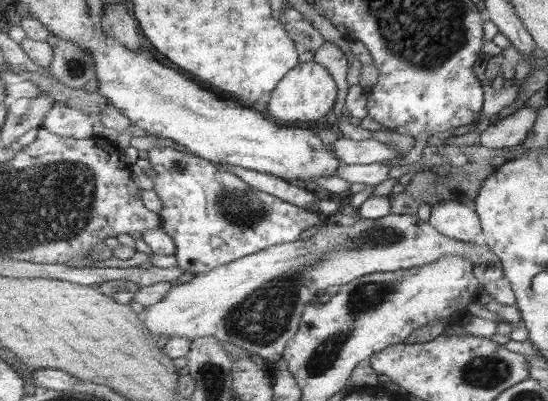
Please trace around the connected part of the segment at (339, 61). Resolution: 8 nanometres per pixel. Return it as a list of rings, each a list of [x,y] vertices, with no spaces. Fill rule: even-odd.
[[[325,41],[315,53],[314,60],[322,64],[334,76],[340,92],[340,108],[345,108],[346,96],[350,89],[348,82],[348,72],[350,71],[350,62],[346,53],[337,43]]]

